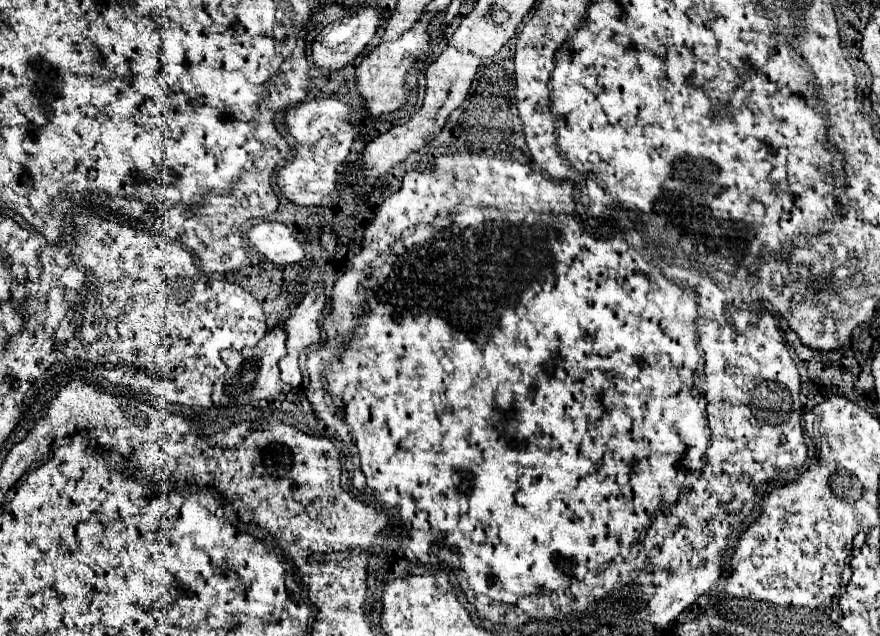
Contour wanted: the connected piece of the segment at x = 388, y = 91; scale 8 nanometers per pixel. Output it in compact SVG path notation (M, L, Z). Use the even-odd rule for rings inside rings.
M424 14L412 30L408 30L402 38L398 38L396 42L382 42L378 44L368 56L364 56L364 60L356 66L356 90L360 94L360 98L366 102L366 114L368 116L382 116L382 114L390 114L398 108L404 106L406 98L408 98L408 88L406 88L406 76L408 70L412 68L412 64L416 62L418 54L432 54L428 42L428 20L432 16Z

